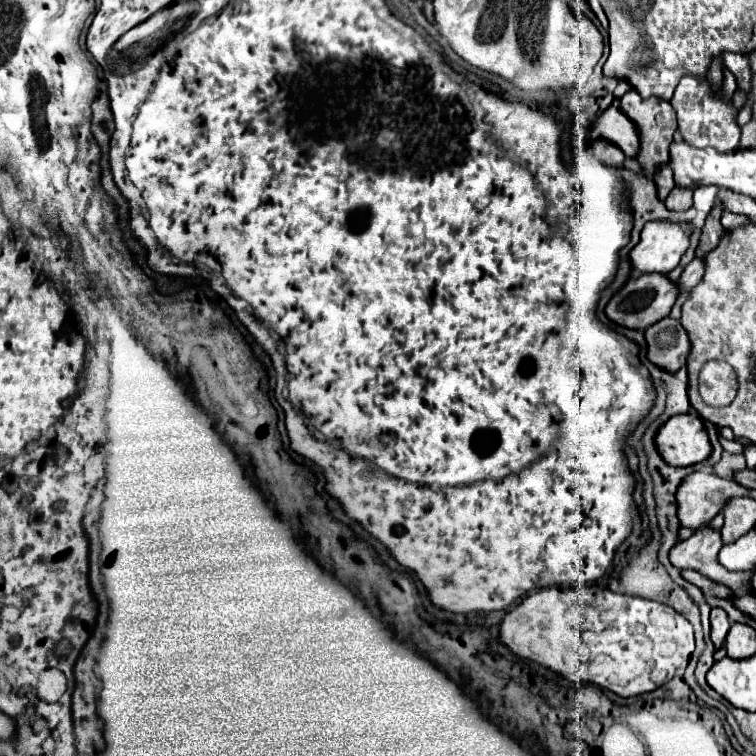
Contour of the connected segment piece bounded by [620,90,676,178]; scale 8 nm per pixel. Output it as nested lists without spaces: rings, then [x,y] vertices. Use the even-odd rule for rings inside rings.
[[[630,90],[622,100],[620,100],[620,108],[622,112],[626,112],[626,116],[630,120],[634,120],[634,126],[638,128],[638,136],[642,136],[642,148],[638,150],[638,164],[642,168],[642,172],[652,178],[654,172],[664,166],[670,158],[668,158],[668,146],[674,140],[674,132],[676,132],[676,112],[670,106],[670,102],[662,102],[660,98],[640,98],[640,94],[636,90]]]

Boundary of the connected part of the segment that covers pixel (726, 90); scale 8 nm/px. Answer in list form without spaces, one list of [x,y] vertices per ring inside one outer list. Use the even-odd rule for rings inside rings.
[[[726,70],[724,72],[724,86],[722,86],[724,100],[730,100],[734,92],[736,92],[736,78],[734,78],[734,74],[730,70]]]

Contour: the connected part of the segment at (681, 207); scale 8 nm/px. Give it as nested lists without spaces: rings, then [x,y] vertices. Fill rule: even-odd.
[[[674,188],[668,198],[666,198],[666,208],[670,210],[676,210],[676,212],[684,212],[688,208],[694,206],[694,200],[692,200],[692,190],[688,192],[686,188]]]

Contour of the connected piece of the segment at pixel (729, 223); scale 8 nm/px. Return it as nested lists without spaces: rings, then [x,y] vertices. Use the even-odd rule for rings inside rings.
[[[722,212],[722,226],[726,230],[732,230],[732,228],[738,228],[738,226],[744,226],[748,224],[750,220],[746,216],[738,216],[734,212]]]

